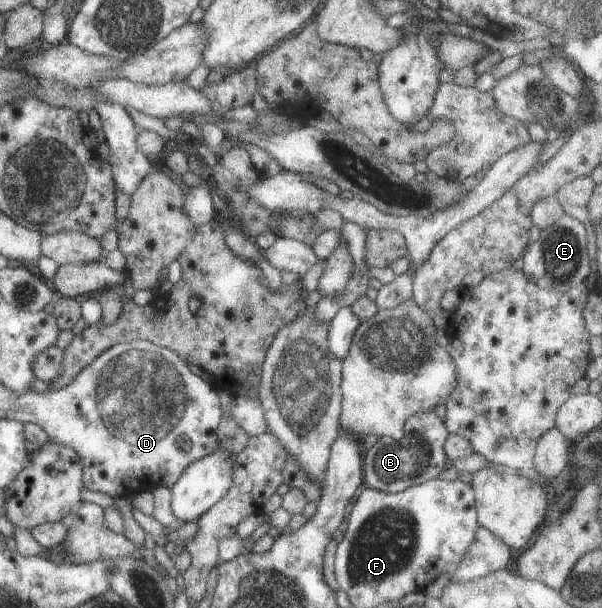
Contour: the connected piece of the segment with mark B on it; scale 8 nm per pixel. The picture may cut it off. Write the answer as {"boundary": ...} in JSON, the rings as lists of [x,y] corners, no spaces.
{"boundary":[[[434,410],[414,412],[404,420],[402,438],[392,440],[388,436],[382,436],[373,446],[366,449],[361,461],[364,484],[374,490],[395,493],[438,477],[440,471],[448,464],[448,458],[443,451],[446,438],[448,430],[443,420],[434,414]]]}

